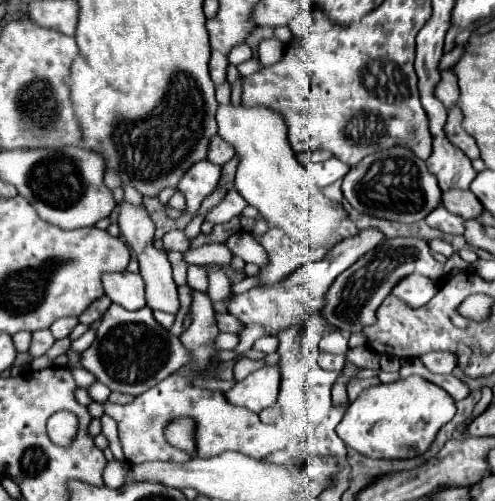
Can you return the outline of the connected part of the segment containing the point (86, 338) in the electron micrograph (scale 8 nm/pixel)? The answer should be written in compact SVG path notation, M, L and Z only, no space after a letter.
M90 328L90 330L86 332L86 334L82 334L82 336L78 338L78 340L74 340L70 348L72 348L72 350L76 350L76 352L80 354L82 350L86 350L86 348L90 348L90 344L94 342L94 336L96 336L96 330L94 330L94 328Z

